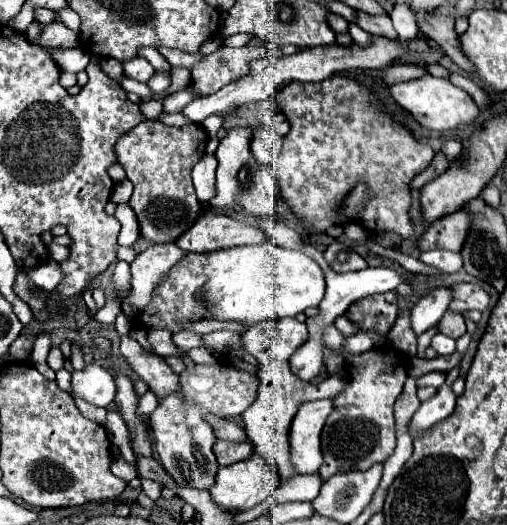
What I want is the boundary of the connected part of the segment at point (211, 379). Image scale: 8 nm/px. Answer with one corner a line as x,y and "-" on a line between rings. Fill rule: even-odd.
195,365
193,371
183,371
179,379
183,385
183,397
165,397
151,413
157,453
161,465
177,485
209,491
215,485
219,463
211,449
215,443
213,429
203,421
201,413
207,411
219,417
241,415
255,401
259,379
257,375
241,373
233,365

